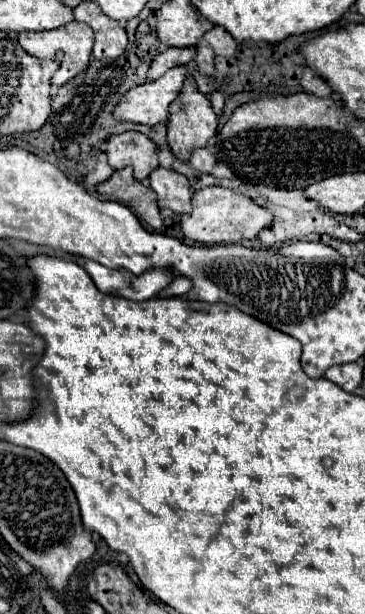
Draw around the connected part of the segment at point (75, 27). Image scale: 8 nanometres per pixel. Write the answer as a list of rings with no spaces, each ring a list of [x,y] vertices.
[[[72,21],[68,25],[62,25],[60,29],[50,29],[50,31],[22,31],[18,33],[18,41],[22,45],[22,49],[34,57],[44,57],[44,59],[54,59],[56,51],[64,51],[60,69],[54,73],[52,83],[54,85],[64,85],[68,83],[72,77],[76,77],[80,71],[84,71],[90,63],[90,55],[92,55],[92,43],[94,43],[94,33],[90,29],[90,25]]]

